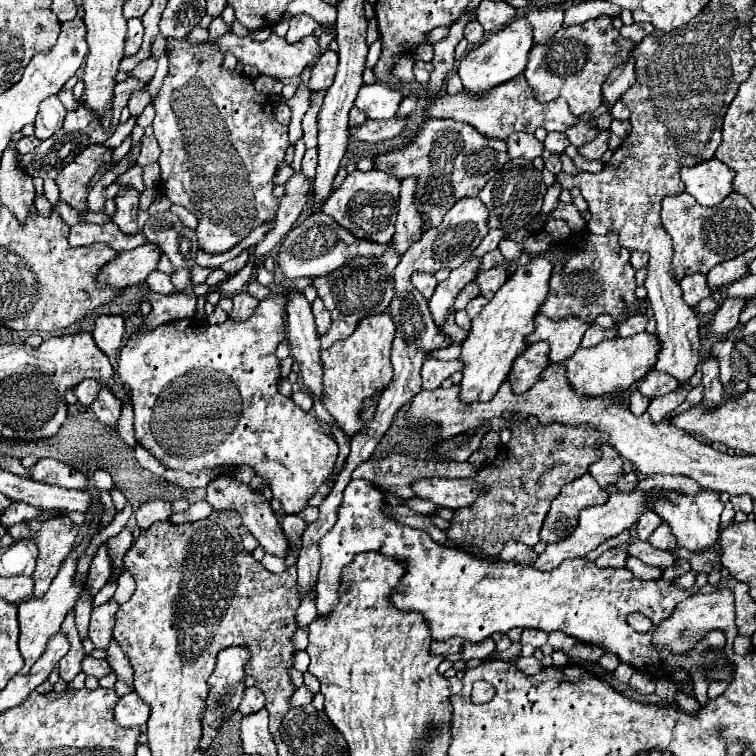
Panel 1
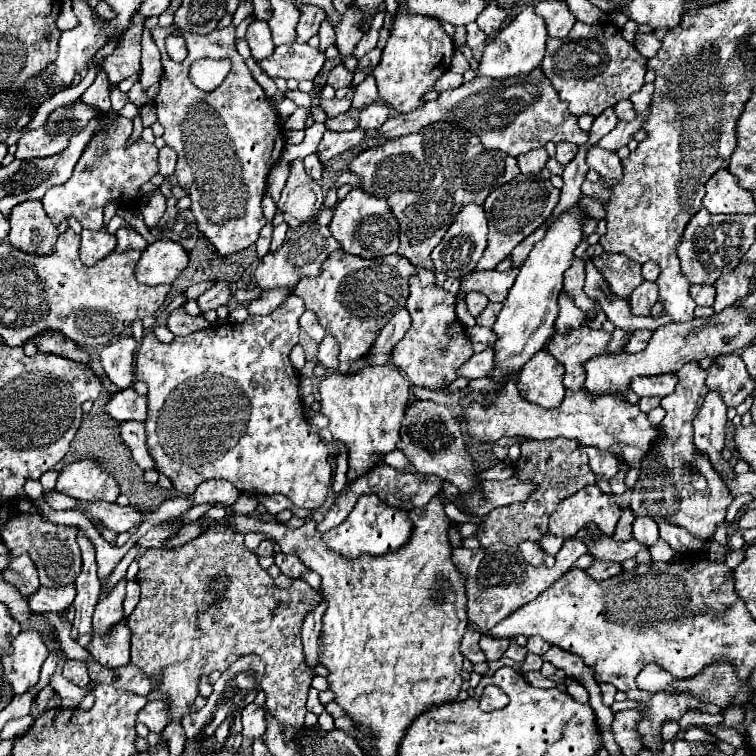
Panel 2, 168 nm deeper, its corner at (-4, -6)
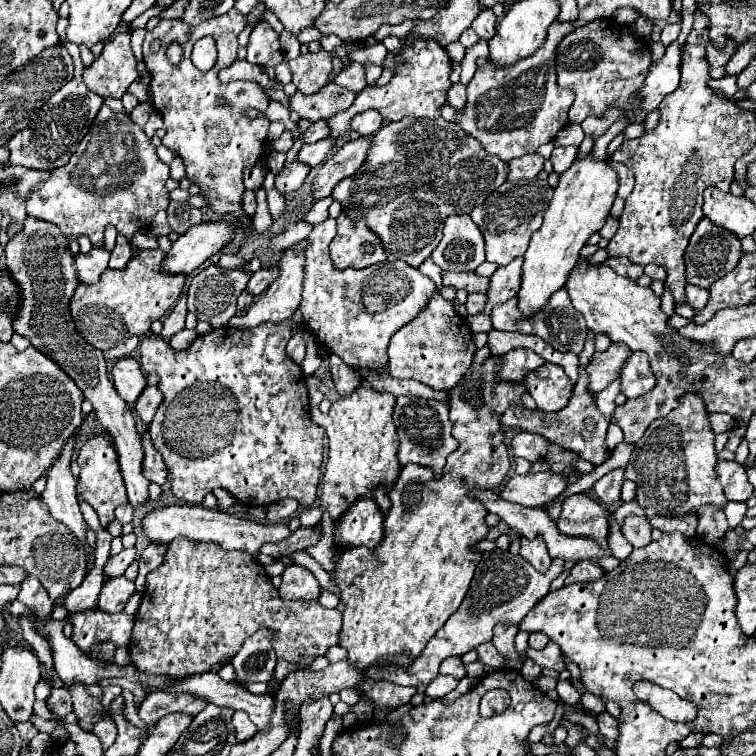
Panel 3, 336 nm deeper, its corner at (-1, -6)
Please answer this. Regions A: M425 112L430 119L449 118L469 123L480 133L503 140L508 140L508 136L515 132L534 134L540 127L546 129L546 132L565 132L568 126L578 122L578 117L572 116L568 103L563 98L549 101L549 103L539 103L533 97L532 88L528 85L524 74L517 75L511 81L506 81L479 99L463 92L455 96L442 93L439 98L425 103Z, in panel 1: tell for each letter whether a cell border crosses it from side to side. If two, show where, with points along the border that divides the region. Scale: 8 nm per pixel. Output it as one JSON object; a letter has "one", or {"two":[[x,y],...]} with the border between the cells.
{"A":"one"}

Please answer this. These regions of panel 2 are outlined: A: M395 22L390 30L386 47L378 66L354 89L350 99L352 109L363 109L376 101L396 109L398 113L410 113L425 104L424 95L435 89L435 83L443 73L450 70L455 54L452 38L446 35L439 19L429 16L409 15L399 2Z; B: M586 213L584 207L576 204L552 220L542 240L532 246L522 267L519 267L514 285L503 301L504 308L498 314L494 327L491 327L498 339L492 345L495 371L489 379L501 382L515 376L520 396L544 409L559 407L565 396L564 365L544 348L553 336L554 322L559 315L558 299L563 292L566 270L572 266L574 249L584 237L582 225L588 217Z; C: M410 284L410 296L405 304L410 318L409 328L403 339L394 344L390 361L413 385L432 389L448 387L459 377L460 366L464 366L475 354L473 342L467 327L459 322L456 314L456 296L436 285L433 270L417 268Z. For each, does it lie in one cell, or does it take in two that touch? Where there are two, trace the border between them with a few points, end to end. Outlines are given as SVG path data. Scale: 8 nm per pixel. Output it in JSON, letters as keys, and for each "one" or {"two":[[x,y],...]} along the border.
{"A":{"two":[[371,73],[376,80],[379,100]]},"B":{"two":[[543,349],[538,350],[519,369],[515,376]]},"C":"one"}

